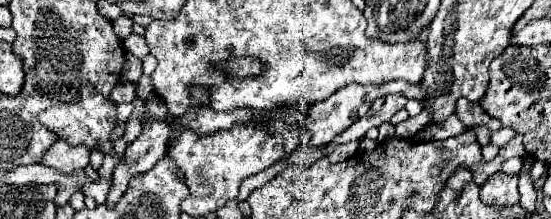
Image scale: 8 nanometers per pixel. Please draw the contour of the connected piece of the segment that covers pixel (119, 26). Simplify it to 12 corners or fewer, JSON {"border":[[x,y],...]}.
{"border":[[120,16],[112,22],[114,32],[126,38],[132,32],[132,20]]}

